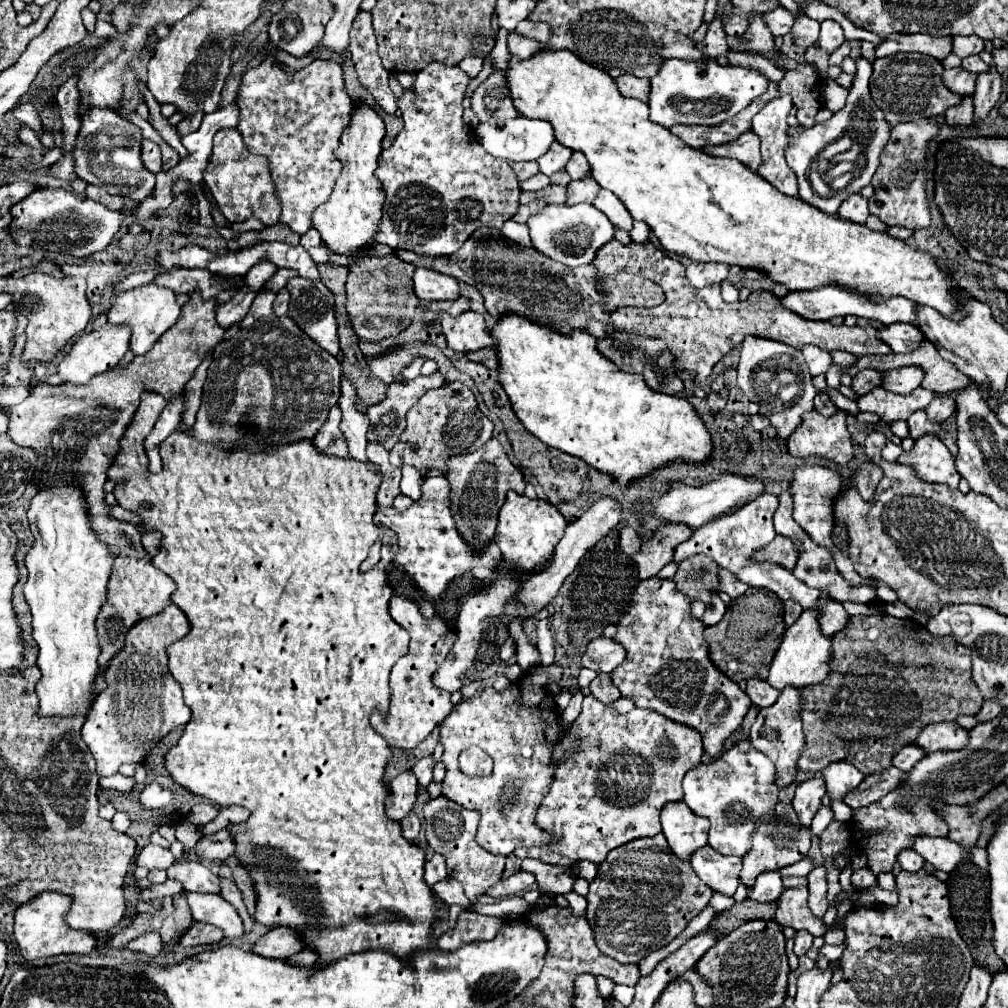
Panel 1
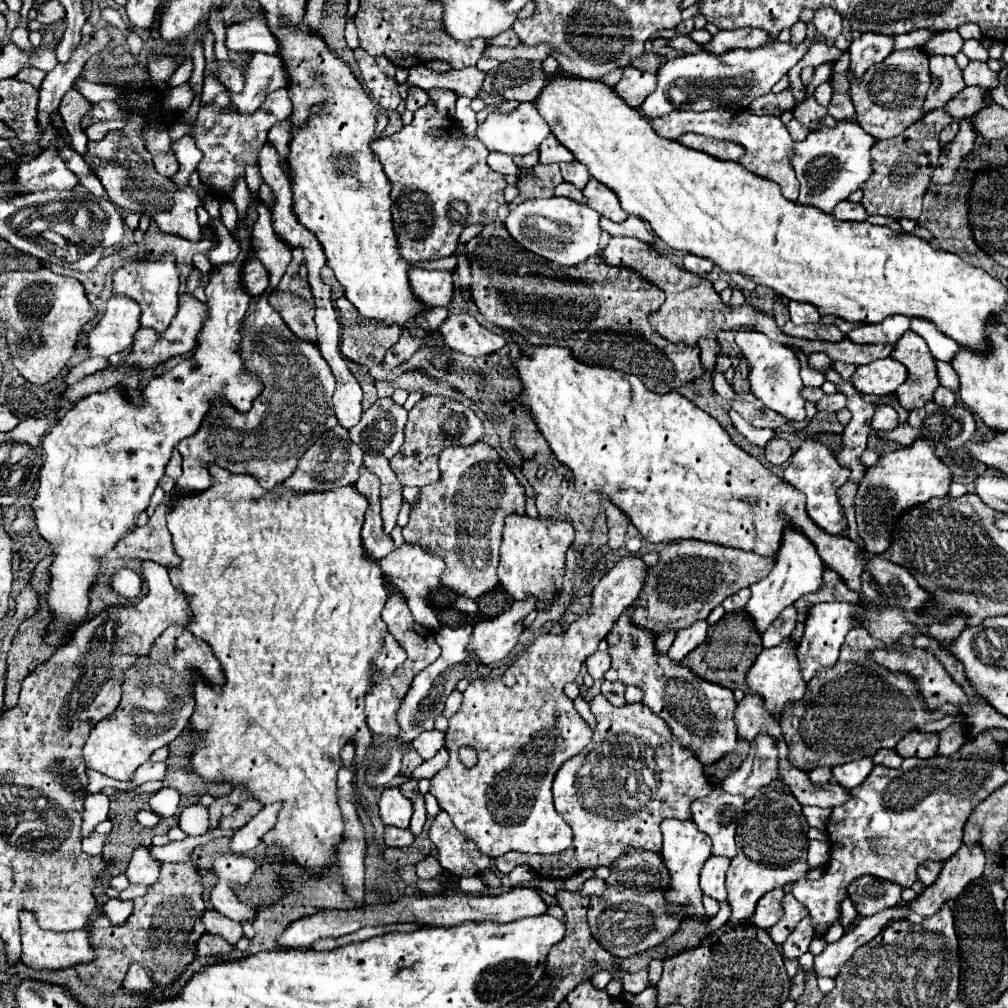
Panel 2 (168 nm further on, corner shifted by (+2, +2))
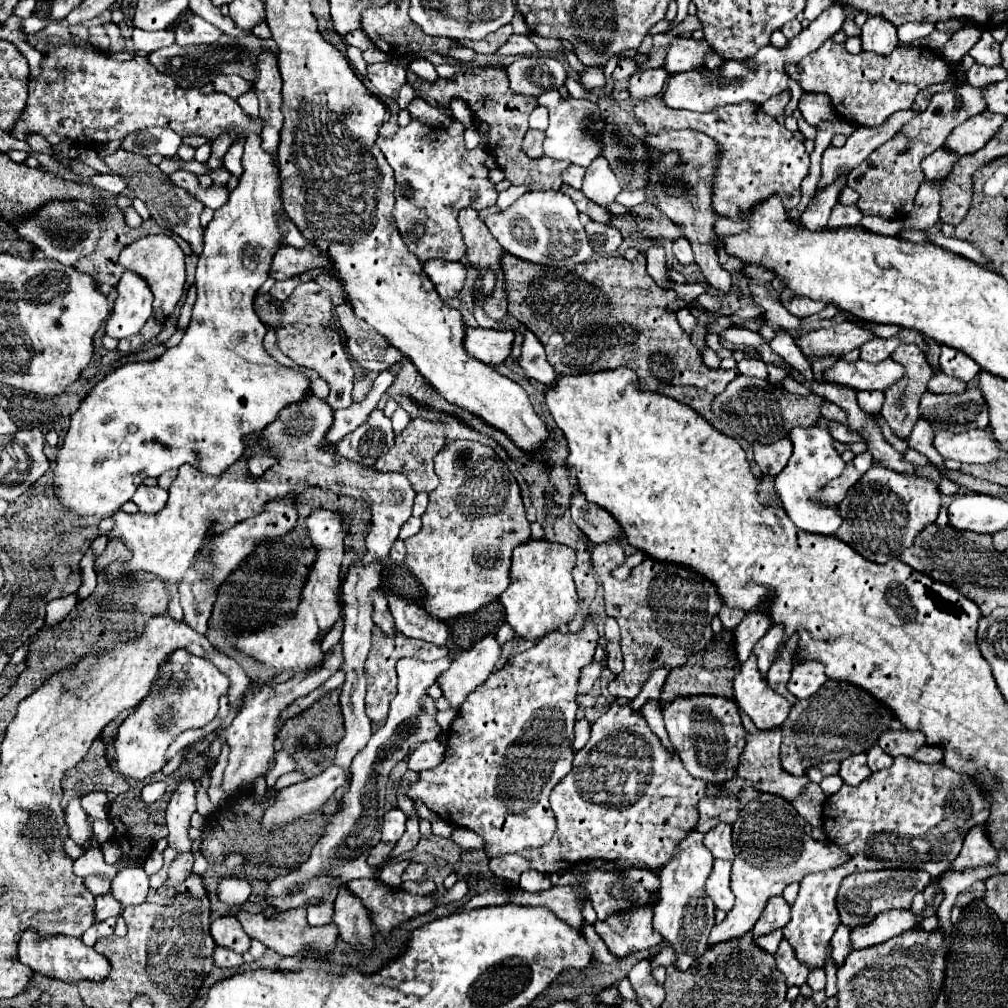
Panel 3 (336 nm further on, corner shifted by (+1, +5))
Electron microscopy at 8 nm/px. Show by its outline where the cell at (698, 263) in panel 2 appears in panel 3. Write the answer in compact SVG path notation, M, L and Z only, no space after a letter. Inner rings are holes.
M679 237L677 241L673 241L673 255L675 259L681 263L681 265L691 265L695 263L695 257L693 257L693 249L689 245L689 241L685 237Z

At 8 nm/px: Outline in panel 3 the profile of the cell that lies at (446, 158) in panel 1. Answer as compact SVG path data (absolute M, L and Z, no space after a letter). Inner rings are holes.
M411 119L411 123L407 127L401 127L393 137L379 137L377 139L379 149L383 151L387 163L393 167L397 185L395 185L395 211L393 217L397 221L399 233L405 241L405 245L409 247L409 251L413 255L417 255L417 259L421 263L429 261L429 259L445 259L445 261L461 261L465 257L465 245L461 241L459 235L459 227L457 227L457 215L461 209L471 207L471 209L487 209L491 205L495 205L497 201L497 189L495 183L489 179L489 169L485 167L485 157L487 151L481 147L475 149L467 149L463 137L451 137L445 129L437 129L437 127L429 127L425 123L421 123L419 119ZM411 233L419 233L415 239Z

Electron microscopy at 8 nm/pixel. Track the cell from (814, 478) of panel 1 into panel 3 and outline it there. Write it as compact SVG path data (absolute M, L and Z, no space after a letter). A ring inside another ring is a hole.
M795 427L791 429L789 439L793 441L793 455L787 467L775 477L775 489L781 495L785 511L799 529L819 535L833 535L843 523L839 515L839 507L817 501L817 495L825 489L827 483L831 483L835 477L843 473L845 461L835 451L831 435L821 427L811 427L811 429Z

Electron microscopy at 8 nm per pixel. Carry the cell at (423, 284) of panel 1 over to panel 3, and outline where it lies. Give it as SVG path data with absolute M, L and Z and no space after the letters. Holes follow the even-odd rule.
M431 259L431 261L423 263L423 271L431 279L431 283L435 285L435 289L443 301L451 301L453 297L457 297L457 293L463 287L463 281L465 281L463 263Z

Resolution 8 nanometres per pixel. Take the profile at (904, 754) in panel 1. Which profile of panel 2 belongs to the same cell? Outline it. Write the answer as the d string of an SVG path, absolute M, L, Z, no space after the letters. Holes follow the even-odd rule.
M878 750L872 756L872 762L880 764L880 766L886 766L886 768L896 768L896 766L902 764L902 758L896 754L896 750Z

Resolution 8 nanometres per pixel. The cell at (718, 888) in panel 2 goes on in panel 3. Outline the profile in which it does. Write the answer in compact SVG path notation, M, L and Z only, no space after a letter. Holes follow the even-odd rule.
M715 859L713 871L705 883L707 895L713 899L717 909L723 909L723 911L729 911L733 907L733 899L735 899L729 889L729 875L731 875L731 861Z

